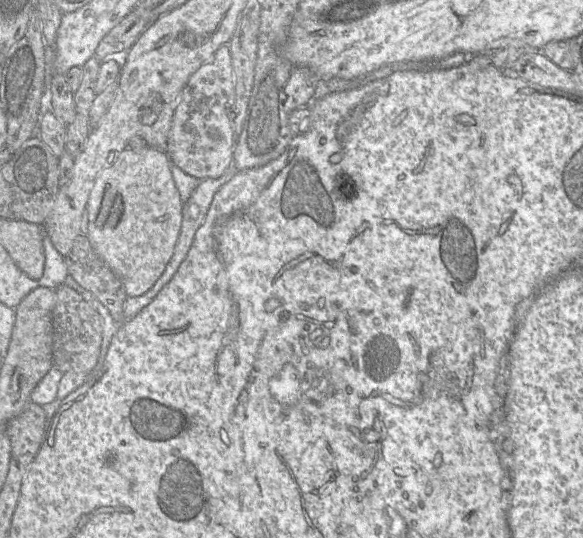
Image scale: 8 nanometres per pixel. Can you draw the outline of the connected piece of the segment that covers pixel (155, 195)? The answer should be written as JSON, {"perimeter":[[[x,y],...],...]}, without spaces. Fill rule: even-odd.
{"perimeter":[[[151,146],[142,151],[126,148],[103,169],[92,185],[86,208],[88,238],[96,253],[121,280],[129,297],[141,296],[153,287],[171,260],[179,238],[183,202],[170,166],[166,151]]]}

